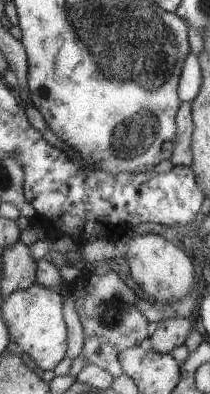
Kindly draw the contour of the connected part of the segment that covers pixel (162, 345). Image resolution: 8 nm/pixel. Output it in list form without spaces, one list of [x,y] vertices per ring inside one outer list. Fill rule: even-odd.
[[[186,317],[162,320],[153,327],[149,337],[152,349],[161,354],[171,354],[174,348],[185,345],[191,325],[192,319]]]

